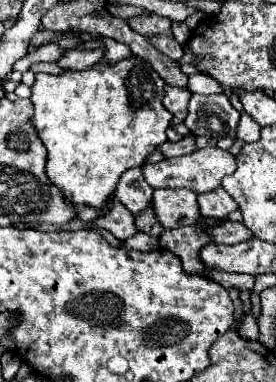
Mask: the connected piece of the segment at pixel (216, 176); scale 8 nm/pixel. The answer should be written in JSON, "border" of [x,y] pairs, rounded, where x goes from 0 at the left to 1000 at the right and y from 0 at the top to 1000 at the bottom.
{"border":[[[790,382],[775,387],[739,387],[739,393],[710,393],[681,408],[645,408],[645,414],[594,414],[565,429],[522,429],[514,435],[514,455],[522,471],[565,497],[565,492],[674,492],[696,497],[703,508],[739,508],[761,497],[783,497],[797,487],[797,471],[819,455],[841,455],[855,445],[855,414],[826,398],[826,393],[797,393]]]}

